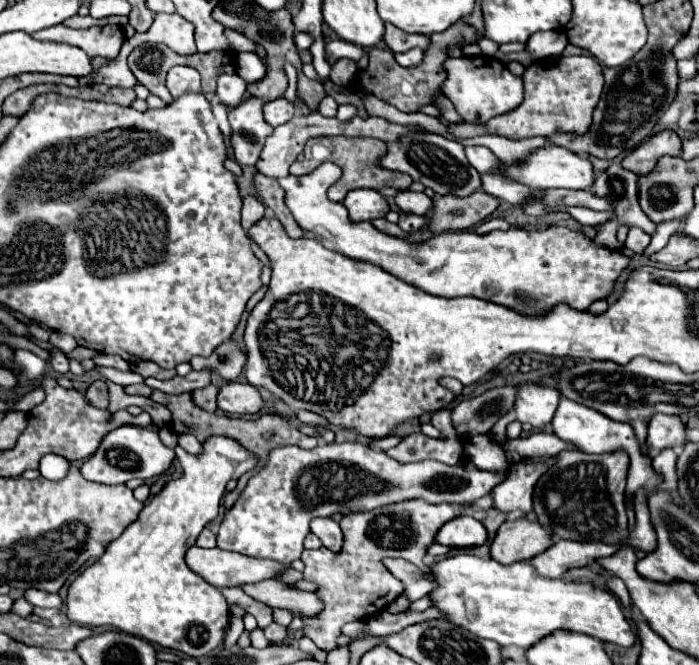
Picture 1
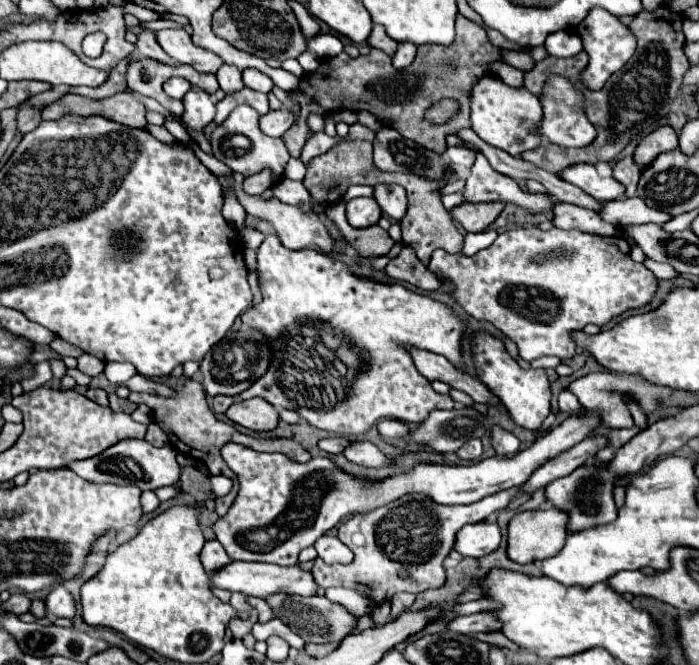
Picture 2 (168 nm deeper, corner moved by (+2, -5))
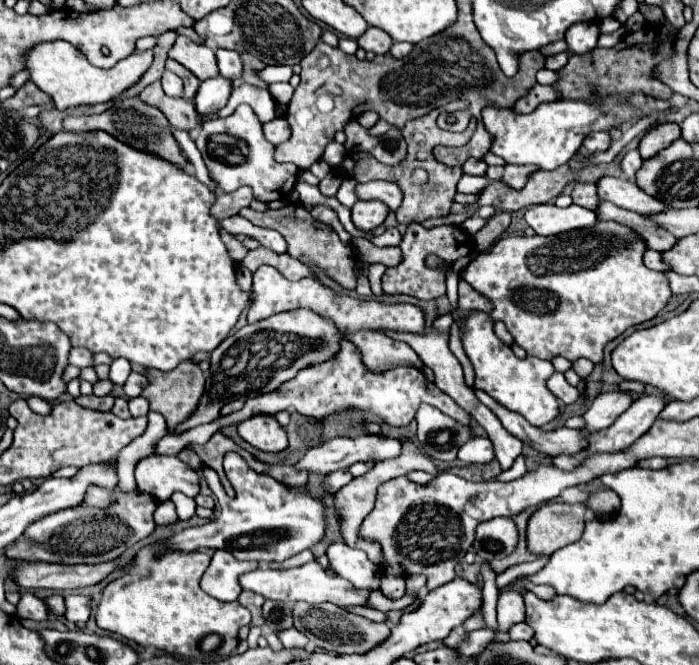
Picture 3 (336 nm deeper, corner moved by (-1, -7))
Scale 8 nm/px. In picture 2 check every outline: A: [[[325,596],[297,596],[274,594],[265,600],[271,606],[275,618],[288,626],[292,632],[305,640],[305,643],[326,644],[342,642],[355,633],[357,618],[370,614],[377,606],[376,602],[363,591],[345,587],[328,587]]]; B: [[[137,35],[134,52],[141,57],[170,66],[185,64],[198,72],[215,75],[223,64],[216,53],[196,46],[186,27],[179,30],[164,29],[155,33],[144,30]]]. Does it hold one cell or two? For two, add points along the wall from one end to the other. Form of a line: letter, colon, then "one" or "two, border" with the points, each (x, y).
A: two, border (325, 594), (332, 601), (343, 605), (357, 617)
B: two, border (155, 33), (154, 37), (161, 49), (179, 63)

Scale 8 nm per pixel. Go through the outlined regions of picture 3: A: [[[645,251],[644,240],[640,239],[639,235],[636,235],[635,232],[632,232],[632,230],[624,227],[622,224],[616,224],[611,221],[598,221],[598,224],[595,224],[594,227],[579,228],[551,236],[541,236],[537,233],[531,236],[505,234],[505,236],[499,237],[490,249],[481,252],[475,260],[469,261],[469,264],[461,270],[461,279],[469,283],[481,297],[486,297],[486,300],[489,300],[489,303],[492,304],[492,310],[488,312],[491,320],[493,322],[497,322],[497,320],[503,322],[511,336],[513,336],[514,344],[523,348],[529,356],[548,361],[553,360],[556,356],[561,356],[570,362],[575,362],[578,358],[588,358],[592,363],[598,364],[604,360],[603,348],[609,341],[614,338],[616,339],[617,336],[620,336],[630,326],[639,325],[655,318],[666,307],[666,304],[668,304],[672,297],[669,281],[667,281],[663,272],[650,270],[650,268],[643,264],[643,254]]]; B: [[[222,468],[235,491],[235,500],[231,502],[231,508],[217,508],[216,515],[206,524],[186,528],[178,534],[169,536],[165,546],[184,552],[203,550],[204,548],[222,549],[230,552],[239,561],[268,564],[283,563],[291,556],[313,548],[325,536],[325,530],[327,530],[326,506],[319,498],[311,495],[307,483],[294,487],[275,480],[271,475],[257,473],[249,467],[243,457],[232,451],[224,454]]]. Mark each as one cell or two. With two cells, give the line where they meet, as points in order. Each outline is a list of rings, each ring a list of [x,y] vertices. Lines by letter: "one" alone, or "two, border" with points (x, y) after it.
A: one
B: one

